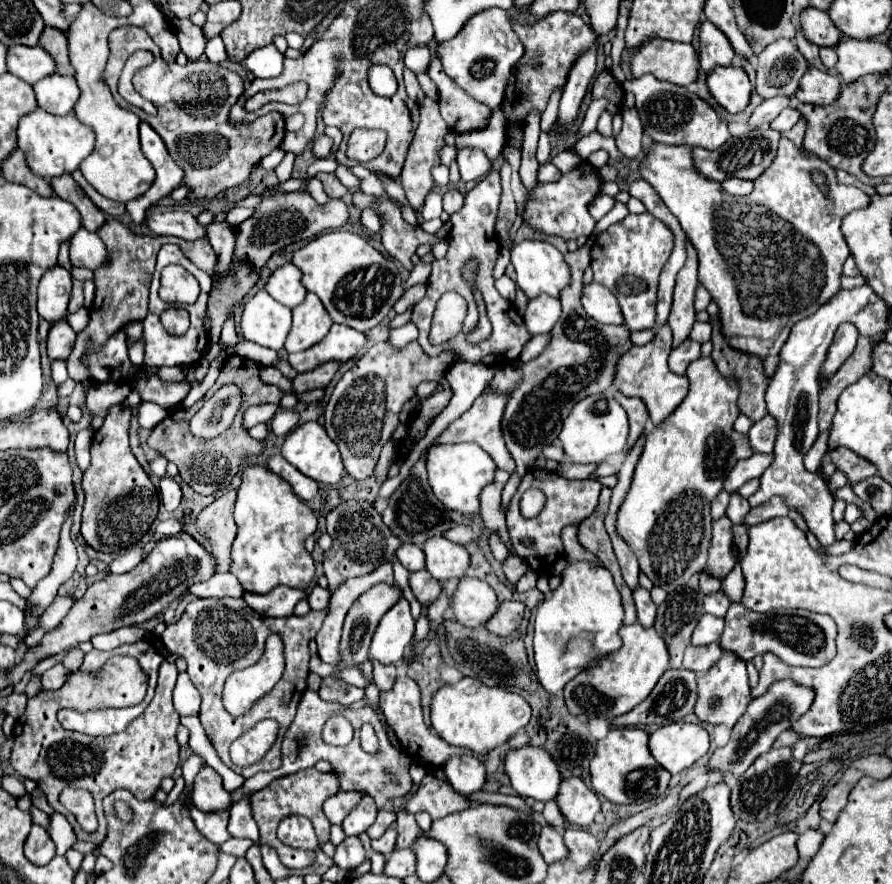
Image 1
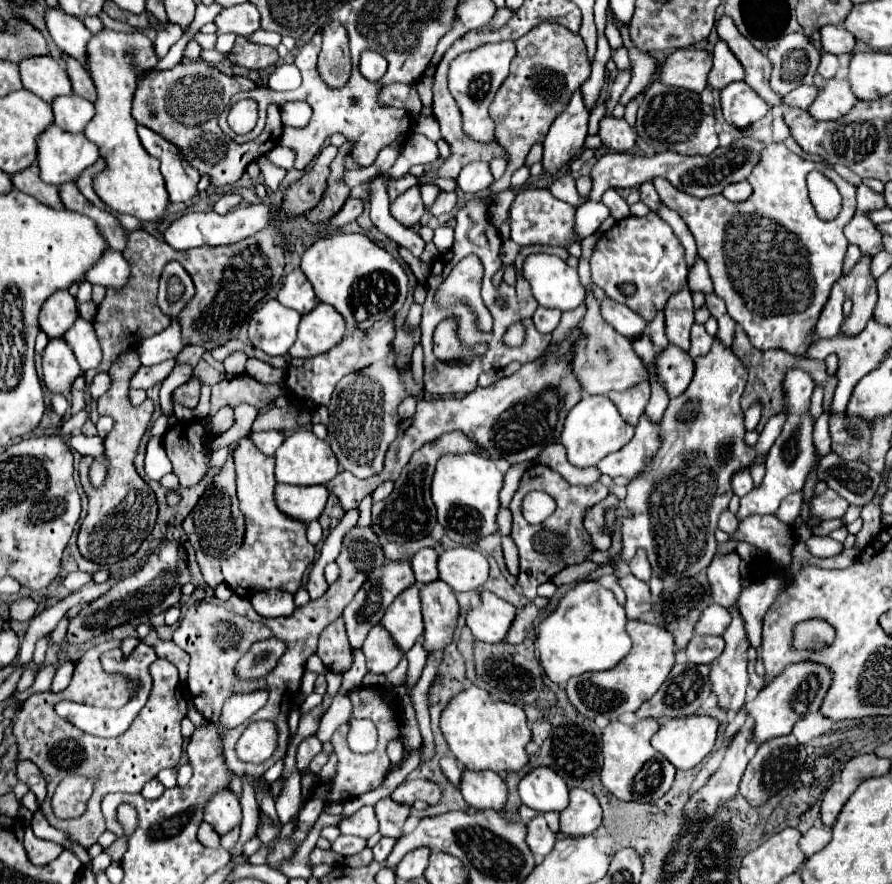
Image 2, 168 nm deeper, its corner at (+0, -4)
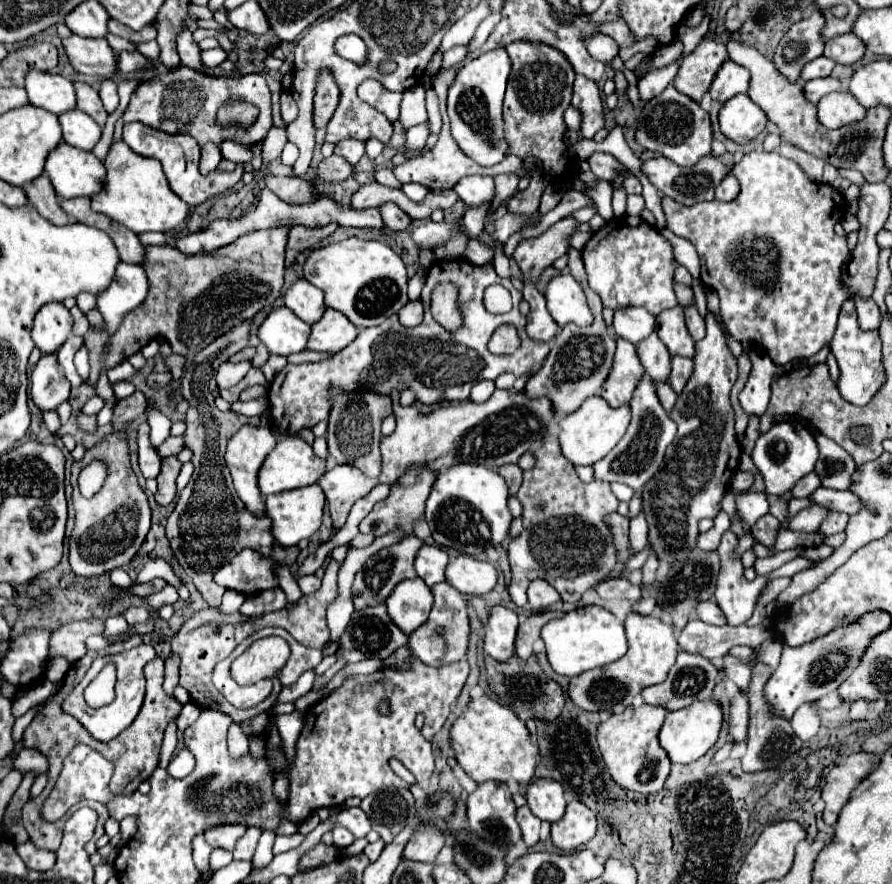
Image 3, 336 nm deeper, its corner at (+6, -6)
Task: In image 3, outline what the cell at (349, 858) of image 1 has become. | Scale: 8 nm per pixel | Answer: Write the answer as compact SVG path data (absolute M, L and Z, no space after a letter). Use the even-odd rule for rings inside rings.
M337 826L337 828L333 830L333 844L335 844L335 846L343 846L343 848L347 848L353 840L355 840L355 836L353 836L347 828Z

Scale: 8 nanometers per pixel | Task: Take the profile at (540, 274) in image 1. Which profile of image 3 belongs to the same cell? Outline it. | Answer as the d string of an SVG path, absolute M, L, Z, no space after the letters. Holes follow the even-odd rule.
M569 274L553 278L547 286L545 298L547 310L559 326L565 326L569 322L577 326L589 326L593 322L593 314L587 306L583 288Z

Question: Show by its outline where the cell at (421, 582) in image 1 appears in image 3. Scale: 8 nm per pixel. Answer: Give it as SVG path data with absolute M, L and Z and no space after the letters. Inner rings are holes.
M439 582L433 588L433 608L425 624L421 624L415 632L409 634L409 648L417 658L421 658L427 666L445 666L465 658L469 646L469 614L467 614L467 600L465 596L455 590L449 582Z

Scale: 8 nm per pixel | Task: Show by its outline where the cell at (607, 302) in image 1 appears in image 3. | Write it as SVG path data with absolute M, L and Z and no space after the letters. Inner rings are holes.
M643 308L617 310L613 318L613 330L631 344L639 344L655 330L655 316Z

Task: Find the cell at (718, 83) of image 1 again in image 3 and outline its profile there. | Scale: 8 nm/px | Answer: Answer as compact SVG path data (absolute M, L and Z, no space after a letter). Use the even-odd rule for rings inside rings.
M737 94L723 104L719 112L719 124L721 132L729 140L745 146L763 134L767 116L763 110L759 110L759 106L755 106L749 96Z

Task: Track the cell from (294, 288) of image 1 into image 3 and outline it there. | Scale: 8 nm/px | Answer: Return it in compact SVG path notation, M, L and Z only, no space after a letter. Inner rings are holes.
M297 280L285 294L285 306L291 308L303 322L309 326L319 322L323 312L327 310L323 302L323 290L313 286L307 280Z

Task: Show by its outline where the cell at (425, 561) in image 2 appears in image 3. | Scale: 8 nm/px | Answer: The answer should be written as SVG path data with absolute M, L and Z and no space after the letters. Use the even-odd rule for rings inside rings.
M423 546L415 560L417 576L423 578L427 586L435 586L445 580L445 568L449 562L449 554L439 546Z

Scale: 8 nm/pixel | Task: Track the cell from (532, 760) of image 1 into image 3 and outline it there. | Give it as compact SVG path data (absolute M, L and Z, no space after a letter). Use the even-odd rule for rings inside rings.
M539 778L539 780L531 782L525 798L527 798L531 812L541 820L555 822L555 820L563 818L563 814L565 814L567 802L563 796L563 786L555 780Z

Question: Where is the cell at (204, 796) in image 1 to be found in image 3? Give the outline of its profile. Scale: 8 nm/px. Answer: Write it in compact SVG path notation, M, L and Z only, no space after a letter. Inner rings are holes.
M227 824L227 826L217 826L217 828L211 828L207 830L205 834L205 840L211 848L223 848L223 850L229 850L233 852L235 850L235 844L237 840L245 834L245 826L241 824Z

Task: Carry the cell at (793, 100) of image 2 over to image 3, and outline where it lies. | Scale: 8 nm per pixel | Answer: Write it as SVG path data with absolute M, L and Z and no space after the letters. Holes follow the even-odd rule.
M819 78L819 80L811 80L805 84L805 98L813 104L817 104L825 94L831 94L831 92L839 92L839 90L845 90L843 84L837 80L837 78Z

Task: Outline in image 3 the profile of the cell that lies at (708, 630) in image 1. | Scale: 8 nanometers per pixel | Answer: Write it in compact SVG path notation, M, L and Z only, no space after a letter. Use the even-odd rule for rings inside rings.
M707 600L707 602L699 602L699 606L697 606L697 616L699 616L703 622L715 624L715 626L723 626L723 624L727 624L725 614L719 610L717 602L711 602L711 600Z

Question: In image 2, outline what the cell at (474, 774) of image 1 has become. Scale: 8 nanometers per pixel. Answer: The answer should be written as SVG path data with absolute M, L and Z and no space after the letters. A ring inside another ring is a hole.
M463 768L459 790L465 802L475 810L497 810L505 808L507 786L495 772L469 772Z

